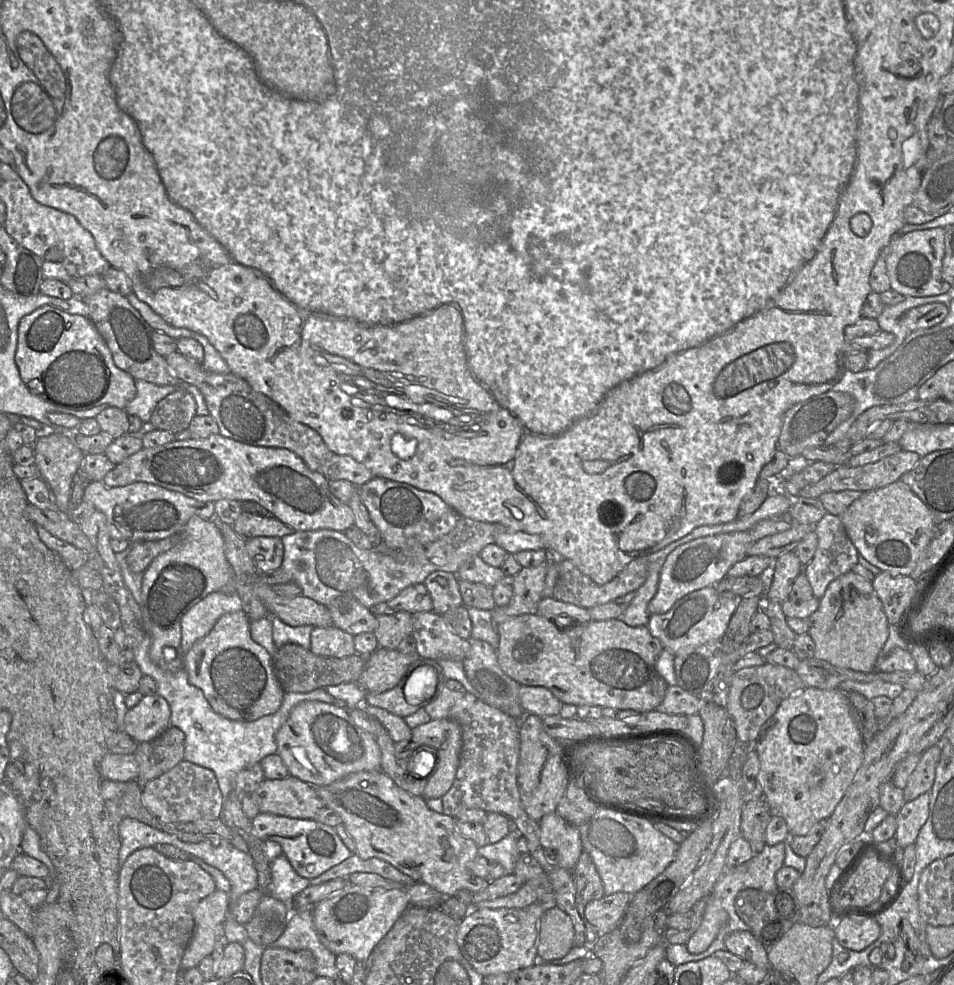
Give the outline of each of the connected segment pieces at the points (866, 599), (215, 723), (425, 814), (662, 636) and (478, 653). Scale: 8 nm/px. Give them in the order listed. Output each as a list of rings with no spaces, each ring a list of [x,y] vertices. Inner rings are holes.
[[[852,571],[839,576],[828,585],[809,621],[808,634],[815,643],[816,659],[863,673],[875,670],[889,636],[889,623],[872,581]]]
[[[146,632],[135,650],[133,661],[143,675],[150,676],[156,681],[157,693],[167,700],[171,708],[170,726],[184,732],[184,760],[212,770],[224,800],[230,793],[236,791],[234,782],[238,772],[252,764],[260,763],[268,755],[277,753],[276,734],[297,704],[306,700],[329,704],[334,704],[335,701],[324,688],[307,693],[285,692],[282,704],[274,714],[263,716],[253,722],[229,720],[213,710],[201,689],[190,684],[185,667],[177,672],[167,672],[153,663],[150,658],[150,647],[151,637]]]
[[[382,770],[352,773],[329,785],[315,788],[325,807],[340,816],[341,825],[354,840],[356,854],[361,859],[378,858],[386,861],[410,876],[414,882],[427,884],[445,897],[453,896],[463,889],[471,893],[479,892],[489,885],[488,880],[477,877],[471,871],[471,864],[478,856],[478,847],[474,841],[458,832],[456,819],[432,811],[427,807],[424,797],[411,795],[399,788]]]
[[[715,586],[705,587],[679,599],[668,612],[650,615],[647,626],[674,656],[687,654],[710,641],[721,640],[741,599],[734,594],[719,594]]]
[[[482,640],[470,641],[470,650],[462,662],[465,674],[477,691],[478,698],[520,721],[528,714],[520,705],[521,684],[502,671],[496,648]]]

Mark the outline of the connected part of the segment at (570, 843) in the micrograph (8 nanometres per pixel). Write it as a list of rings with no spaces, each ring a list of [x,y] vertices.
[[[556,812],[543,816],[538,825],[541,846],[556,852],[557,867],[573,871],[583,851],[578,827],[569,824]]]

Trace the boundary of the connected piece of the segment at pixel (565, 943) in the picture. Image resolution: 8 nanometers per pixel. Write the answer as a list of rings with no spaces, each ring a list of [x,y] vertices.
[[[557,906],[548,908],[538,925],[539,959],[551,962],[563,958],[574,947],[574,936],[570,916]]]

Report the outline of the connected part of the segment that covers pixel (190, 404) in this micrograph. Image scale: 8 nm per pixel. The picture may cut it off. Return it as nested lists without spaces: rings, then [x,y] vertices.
[[[179,387],[157,403],[149,422],[158,430],[176,434],[188,429],[195,416],[196,402],[194,398],[185,389]]]

